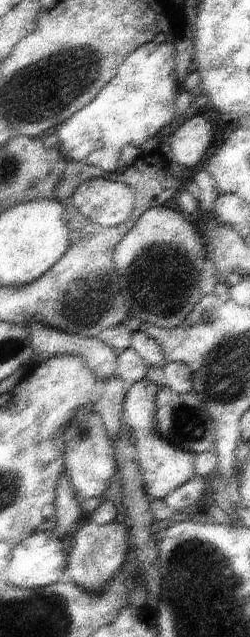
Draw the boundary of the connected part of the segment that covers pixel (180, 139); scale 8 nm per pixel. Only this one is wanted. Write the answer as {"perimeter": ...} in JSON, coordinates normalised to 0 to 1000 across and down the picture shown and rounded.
{"perimeter":[[[792,177],[744,193],[728,193],[696,212],[664,221],[656,240],[672,253],[728,259],[728,265],[776,262],[784,256],[816,256],[824,234],[848,228],[856,218],[848,193],[824,181]]]}

